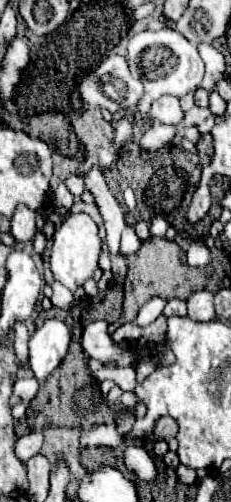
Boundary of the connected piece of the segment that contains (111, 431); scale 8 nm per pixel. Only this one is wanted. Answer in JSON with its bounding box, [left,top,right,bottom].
[80,424,126,450]

